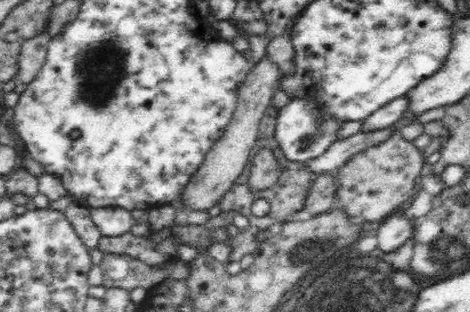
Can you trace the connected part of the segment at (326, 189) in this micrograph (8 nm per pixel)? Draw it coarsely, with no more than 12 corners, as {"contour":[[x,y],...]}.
{"contour":[[334,173],[314,176],[301,211],[340,209]]}

